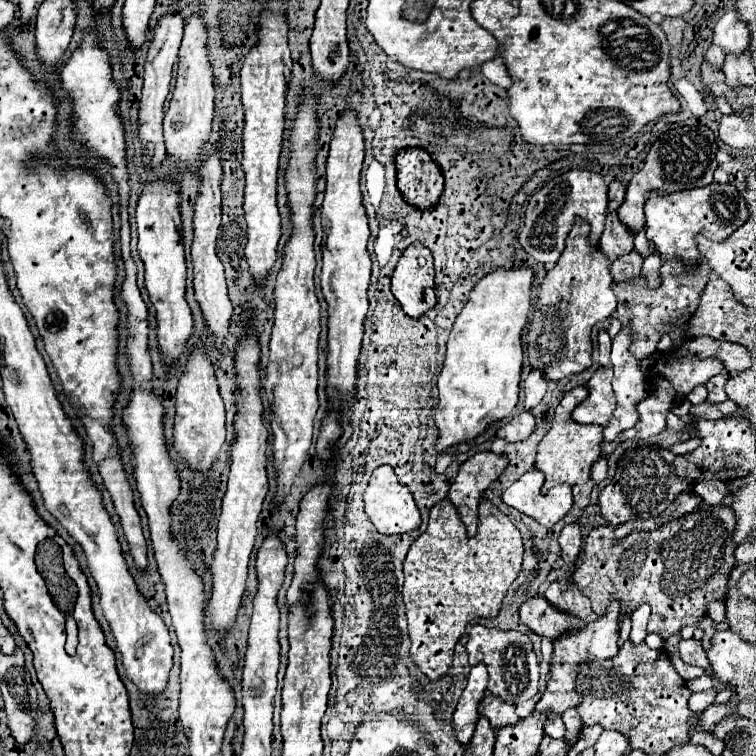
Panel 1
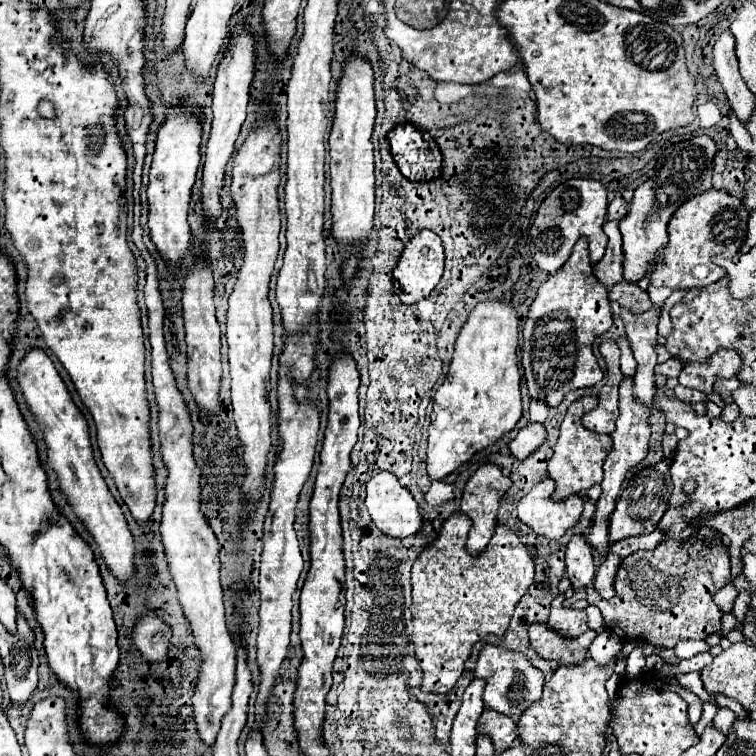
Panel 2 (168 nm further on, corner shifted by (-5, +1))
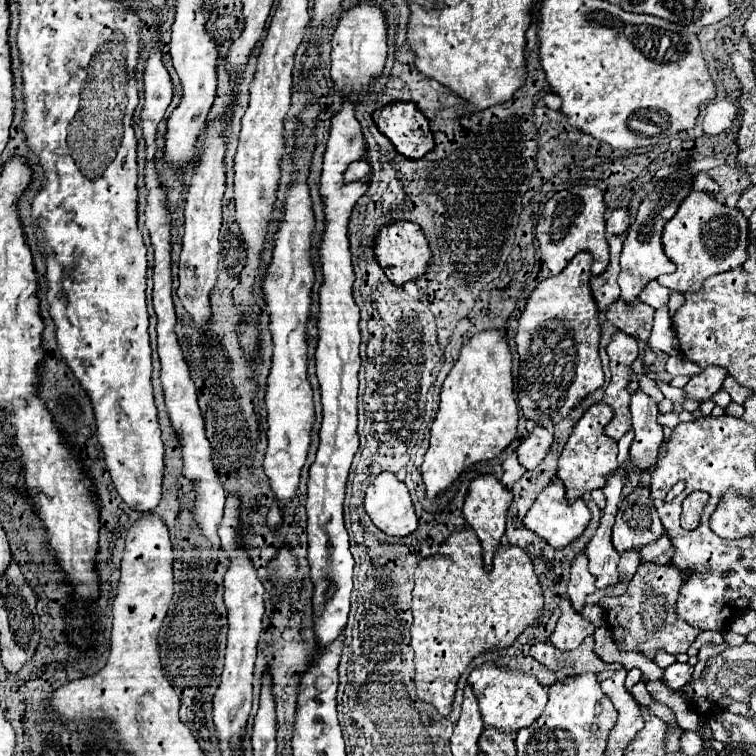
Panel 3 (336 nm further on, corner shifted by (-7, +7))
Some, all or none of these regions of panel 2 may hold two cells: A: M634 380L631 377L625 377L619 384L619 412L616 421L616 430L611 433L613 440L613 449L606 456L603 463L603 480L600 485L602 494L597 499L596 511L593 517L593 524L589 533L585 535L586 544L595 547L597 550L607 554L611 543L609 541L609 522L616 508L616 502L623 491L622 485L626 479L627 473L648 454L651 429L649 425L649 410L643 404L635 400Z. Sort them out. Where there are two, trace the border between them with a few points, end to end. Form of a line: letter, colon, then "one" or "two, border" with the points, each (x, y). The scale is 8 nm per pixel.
A: one

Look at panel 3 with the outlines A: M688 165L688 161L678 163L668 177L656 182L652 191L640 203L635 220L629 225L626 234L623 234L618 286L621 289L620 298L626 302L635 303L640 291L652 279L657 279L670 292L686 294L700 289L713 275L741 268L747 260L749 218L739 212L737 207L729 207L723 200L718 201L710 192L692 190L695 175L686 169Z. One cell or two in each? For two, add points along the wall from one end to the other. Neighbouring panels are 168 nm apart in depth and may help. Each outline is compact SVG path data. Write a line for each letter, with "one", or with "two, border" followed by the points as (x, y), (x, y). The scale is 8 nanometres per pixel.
A: two, border (692, 190), (665, 223), (661, 233), (661, 245), (673, 263), (674, 270), (656, 278)

